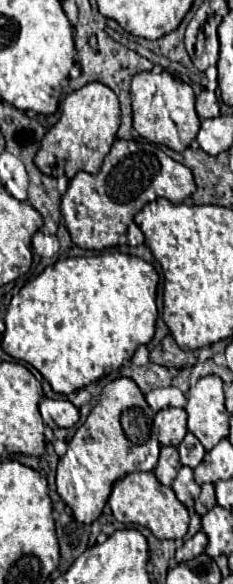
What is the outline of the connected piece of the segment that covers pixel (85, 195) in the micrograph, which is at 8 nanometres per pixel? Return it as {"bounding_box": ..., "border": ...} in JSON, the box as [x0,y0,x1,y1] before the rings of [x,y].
{"bounding_box":[60,139,196,251],"border":[[[116,139],[104,159],[100,173],[88,175],[80,171],[62,197],[60,211],[72,241],[82,249],[102,251],[122,245],[142,245],[142,231],[134,225],[134,215],[150,201],[164,197],[172,205],[184,203],[196,191],[192,173],[182,163],[170,159],[154,143]]]}

